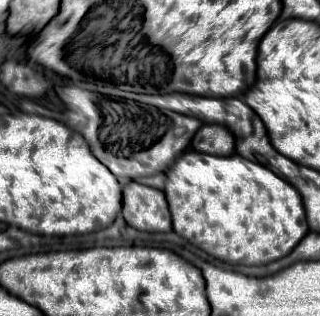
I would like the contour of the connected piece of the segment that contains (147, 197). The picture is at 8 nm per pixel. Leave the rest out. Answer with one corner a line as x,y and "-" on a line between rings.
128,183
122,193
122,215
128,225
148,233
172,231
170,209
164,191
140,183

